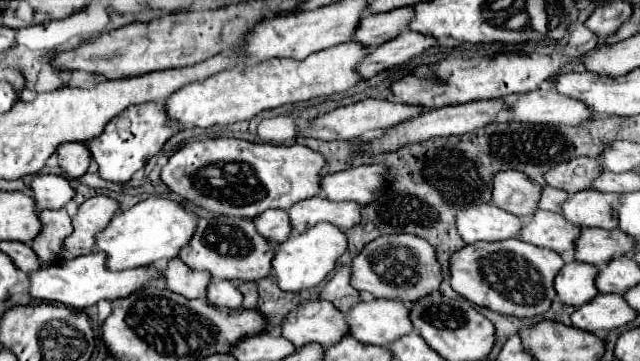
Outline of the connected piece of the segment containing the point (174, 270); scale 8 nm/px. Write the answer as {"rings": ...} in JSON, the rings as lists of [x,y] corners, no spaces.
{"rings":[[[170,259],[162,271],[162,277],[166,281],[166,289],[172,293],[178,293],[186,299],[198,299],[204,295],[204,287],[210,281],[208,271],[196,271],[190,269],[180,259]]]}

